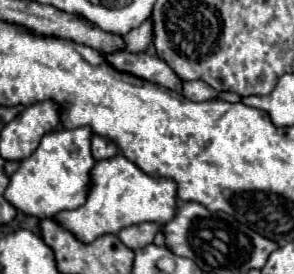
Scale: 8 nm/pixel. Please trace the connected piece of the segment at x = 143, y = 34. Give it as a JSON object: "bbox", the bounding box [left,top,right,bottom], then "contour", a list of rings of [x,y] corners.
{"bbox":[124,20,152,52],"contour":[[[146,20],[144,24],[140,24],[132,32],[128,32],[124,36],[124,40],[128,44],[126,50],[130,50],[130,52],[142,52],[142,50],[146,50],[148,44],[152,42],[152,22]]]}

